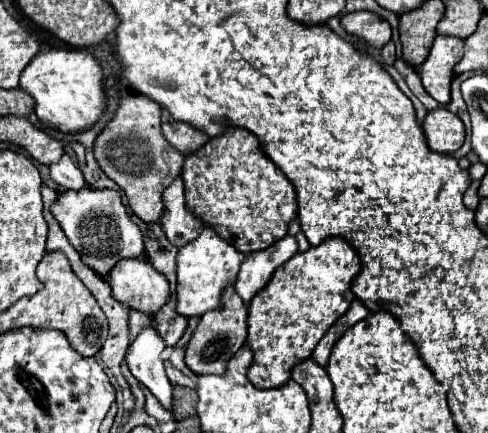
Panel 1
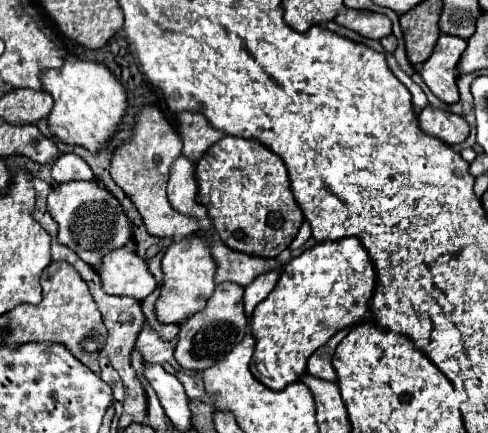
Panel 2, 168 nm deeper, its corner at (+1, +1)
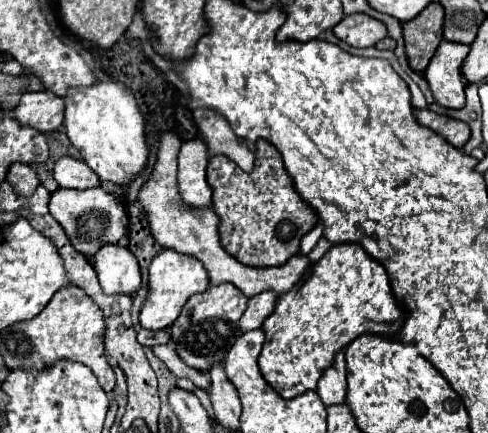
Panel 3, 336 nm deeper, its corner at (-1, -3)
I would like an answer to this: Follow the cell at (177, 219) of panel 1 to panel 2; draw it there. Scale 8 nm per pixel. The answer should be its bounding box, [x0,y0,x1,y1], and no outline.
[167,155,207,217]

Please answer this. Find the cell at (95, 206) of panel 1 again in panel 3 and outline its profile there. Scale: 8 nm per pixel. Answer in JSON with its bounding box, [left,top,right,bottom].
[49,187,127,259]

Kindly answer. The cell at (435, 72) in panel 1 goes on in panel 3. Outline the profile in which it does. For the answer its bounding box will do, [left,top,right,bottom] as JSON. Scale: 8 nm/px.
[425,41,469,107]

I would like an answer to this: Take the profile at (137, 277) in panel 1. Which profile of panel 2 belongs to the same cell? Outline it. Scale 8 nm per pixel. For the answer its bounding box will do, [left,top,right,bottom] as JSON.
[99,247,157,301]

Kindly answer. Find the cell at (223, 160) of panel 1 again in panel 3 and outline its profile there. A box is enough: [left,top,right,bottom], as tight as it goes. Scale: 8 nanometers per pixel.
[207,139,317,265]

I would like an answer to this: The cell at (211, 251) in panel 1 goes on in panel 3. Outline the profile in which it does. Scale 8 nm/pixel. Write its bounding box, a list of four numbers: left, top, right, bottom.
[139,249,209,331]

